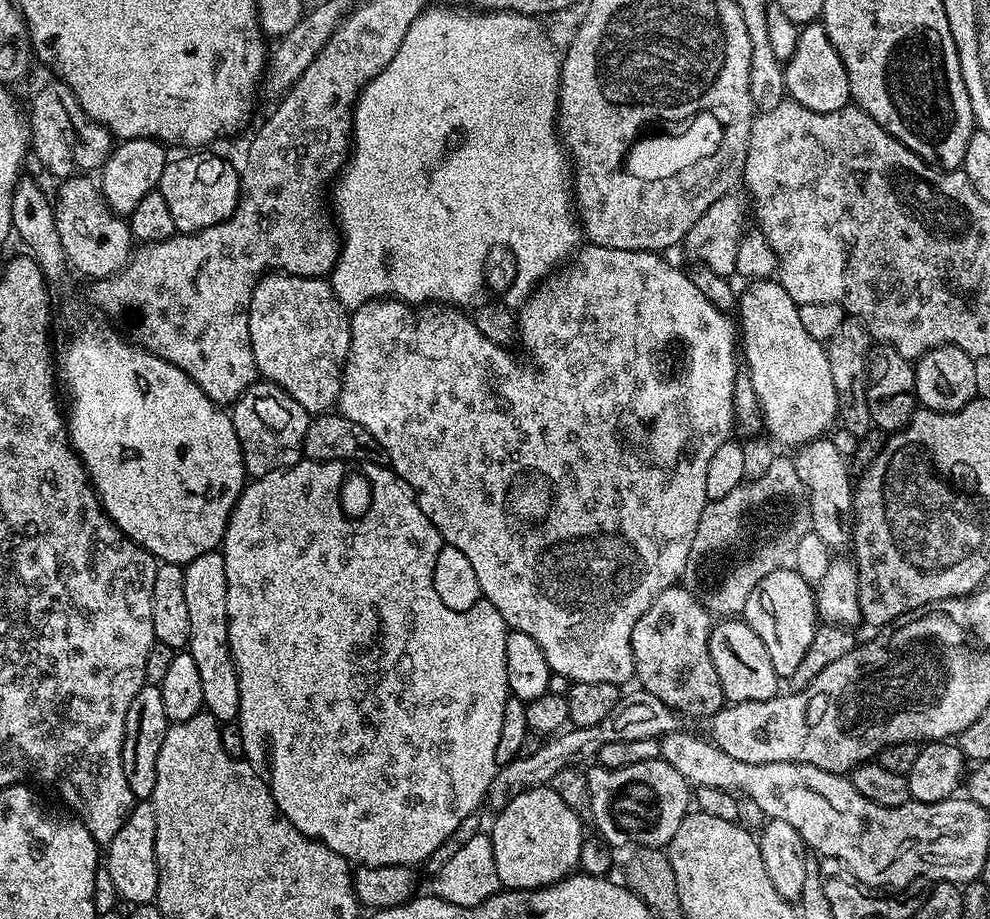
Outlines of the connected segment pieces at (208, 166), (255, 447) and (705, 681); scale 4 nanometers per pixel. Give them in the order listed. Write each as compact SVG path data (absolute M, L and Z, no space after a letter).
M192 150L169 159L162 170L158 191L170 209L177 233L201 232L218 222L228 220L236 212L240 197L240 172L228 160L215 156L212 150Z
M263 378L251 384L231 405L232 425L244 451L244 470L249 477L265 476L279 468L299 465L310 414L286 390Z
M673 586L662 590L662 594L654 598L650 610L646 610L646 614L642 614L642 618L638 618L634 626L632 653L636 663L635 679L640 680L639 687L643 691L662 698L662 702L681 717L710 718L726 704L722 682L718 682L718 670L714 670L714 658L710 658L710 634L714 620L698 596L696 600L694 593L680 587Z

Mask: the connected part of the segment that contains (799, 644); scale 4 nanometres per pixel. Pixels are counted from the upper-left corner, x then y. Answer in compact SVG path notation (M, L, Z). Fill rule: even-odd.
M795 568L774 570L750 590L742 619L758 638L762 638L762 646L766 646L766 654L770 654L777 676L789 678L801 665L818 627L813 585L799 576Z

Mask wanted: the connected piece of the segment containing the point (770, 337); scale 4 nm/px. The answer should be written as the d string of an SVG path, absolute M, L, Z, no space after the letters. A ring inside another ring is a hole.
M779 279L754 280L747 287L738 296L738 340L742 345L743 363L744 360L748 363L746 373L753 382L754 393L763 413L763 427L777 445L799 446L819 440L831 424L837 423L836 411L840 405L834 390L834 378L830 374L827 347L821 341L810 338L806 330L802 330L802 321L798 318L800 305L794 302L794 298L790 298L790 294L786 294Z

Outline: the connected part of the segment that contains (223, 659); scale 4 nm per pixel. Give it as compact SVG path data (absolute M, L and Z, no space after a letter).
M217 550L198 554L190 563L183 565L186 586L186 606L190 613L190 638L187 651L198 662L198 674L202 682L203 711L209 712L215 720L232 722L240 714L240 695L236 667L232 661L232 651L228 645L228 615L226 614L226 562L223 551Z

